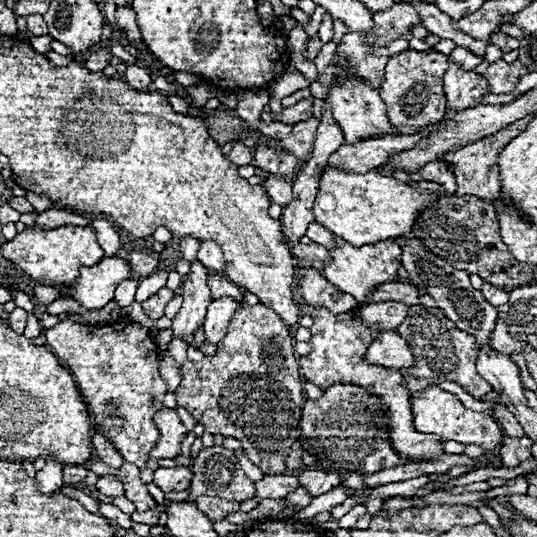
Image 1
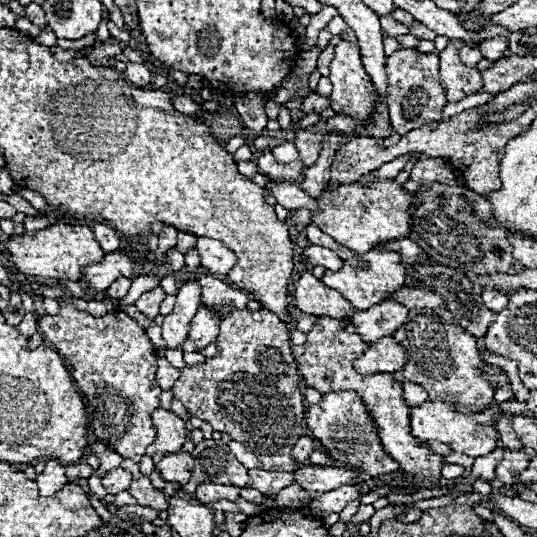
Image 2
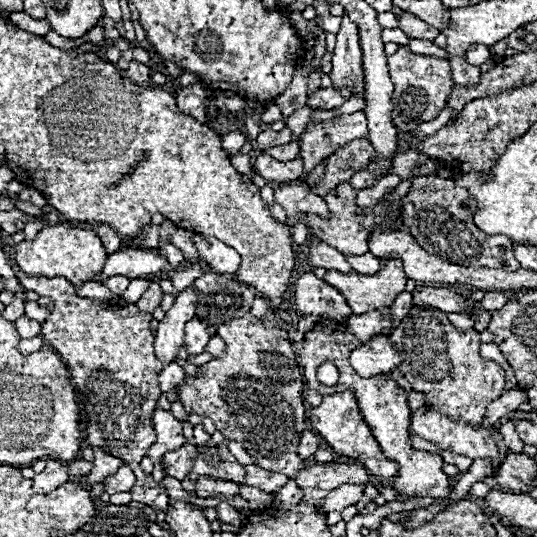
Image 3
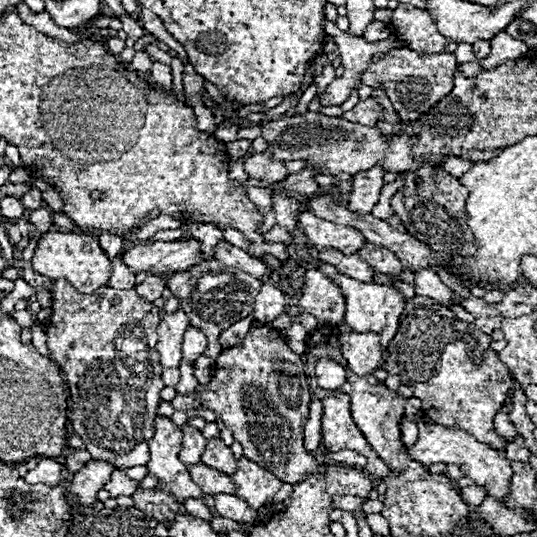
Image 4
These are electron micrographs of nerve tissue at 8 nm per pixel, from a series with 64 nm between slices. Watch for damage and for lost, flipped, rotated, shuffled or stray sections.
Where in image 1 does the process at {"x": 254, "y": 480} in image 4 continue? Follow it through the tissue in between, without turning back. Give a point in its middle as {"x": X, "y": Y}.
{"x": 271, "y": 487}

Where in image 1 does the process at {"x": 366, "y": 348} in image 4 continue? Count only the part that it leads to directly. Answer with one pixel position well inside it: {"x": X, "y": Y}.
{"x": 389, "y": 350}

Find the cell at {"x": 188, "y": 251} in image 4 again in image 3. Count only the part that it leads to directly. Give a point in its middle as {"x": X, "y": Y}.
{"x": 137, "y": 263}

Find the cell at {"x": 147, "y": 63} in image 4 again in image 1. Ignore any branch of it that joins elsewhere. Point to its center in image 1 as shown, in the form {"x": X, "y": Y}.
{"x": 138, "y": 78}

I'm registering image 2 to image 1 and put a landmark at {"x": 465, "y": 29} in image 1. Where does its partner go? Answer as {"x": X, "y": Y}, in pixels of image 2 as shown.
{"x": 459, "y": 27}

